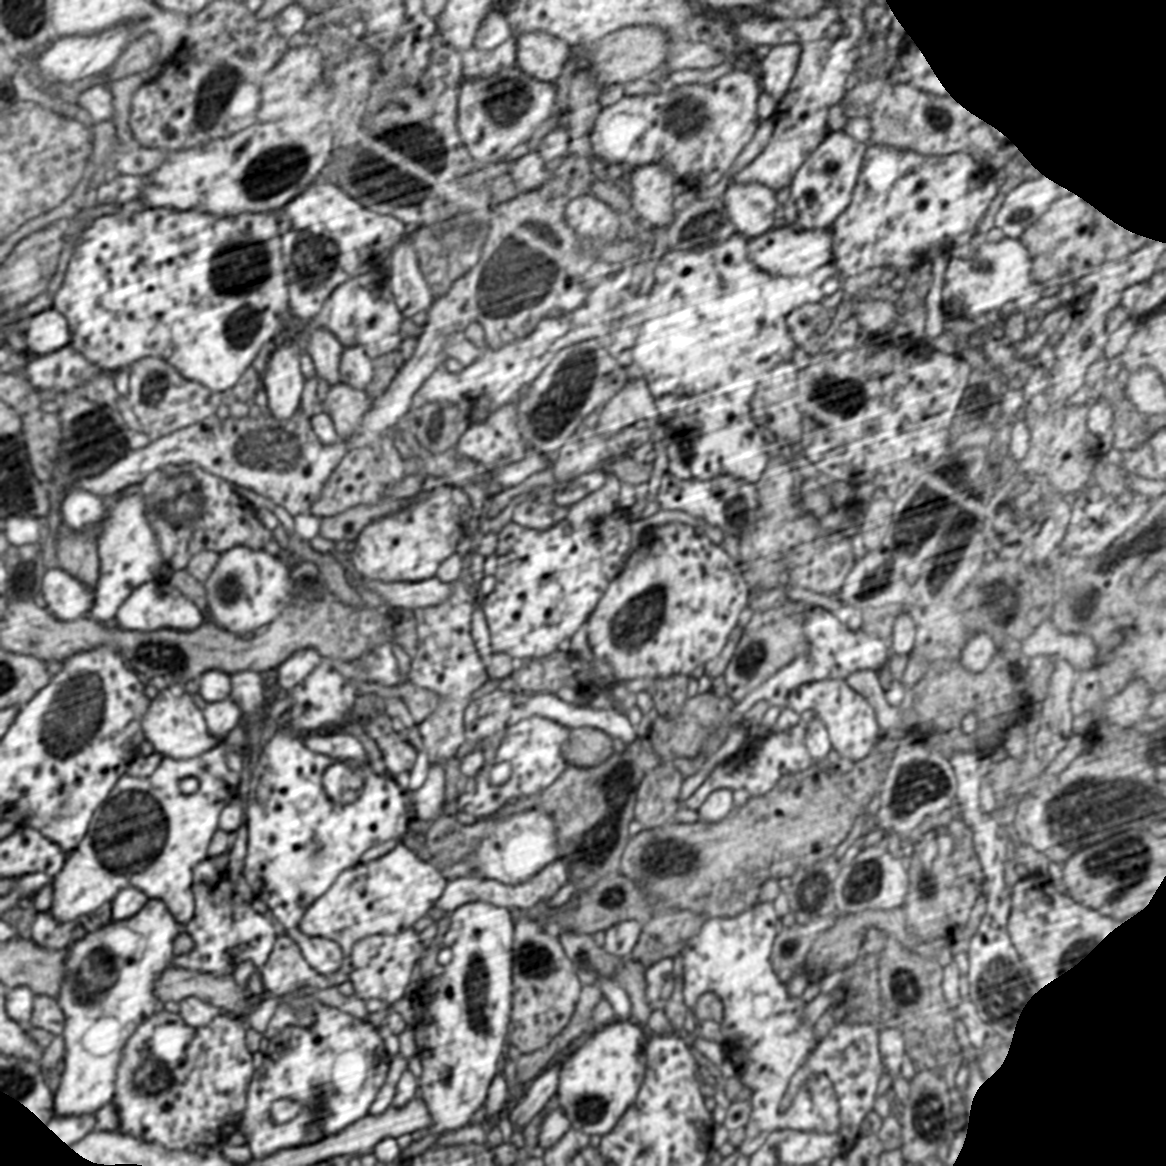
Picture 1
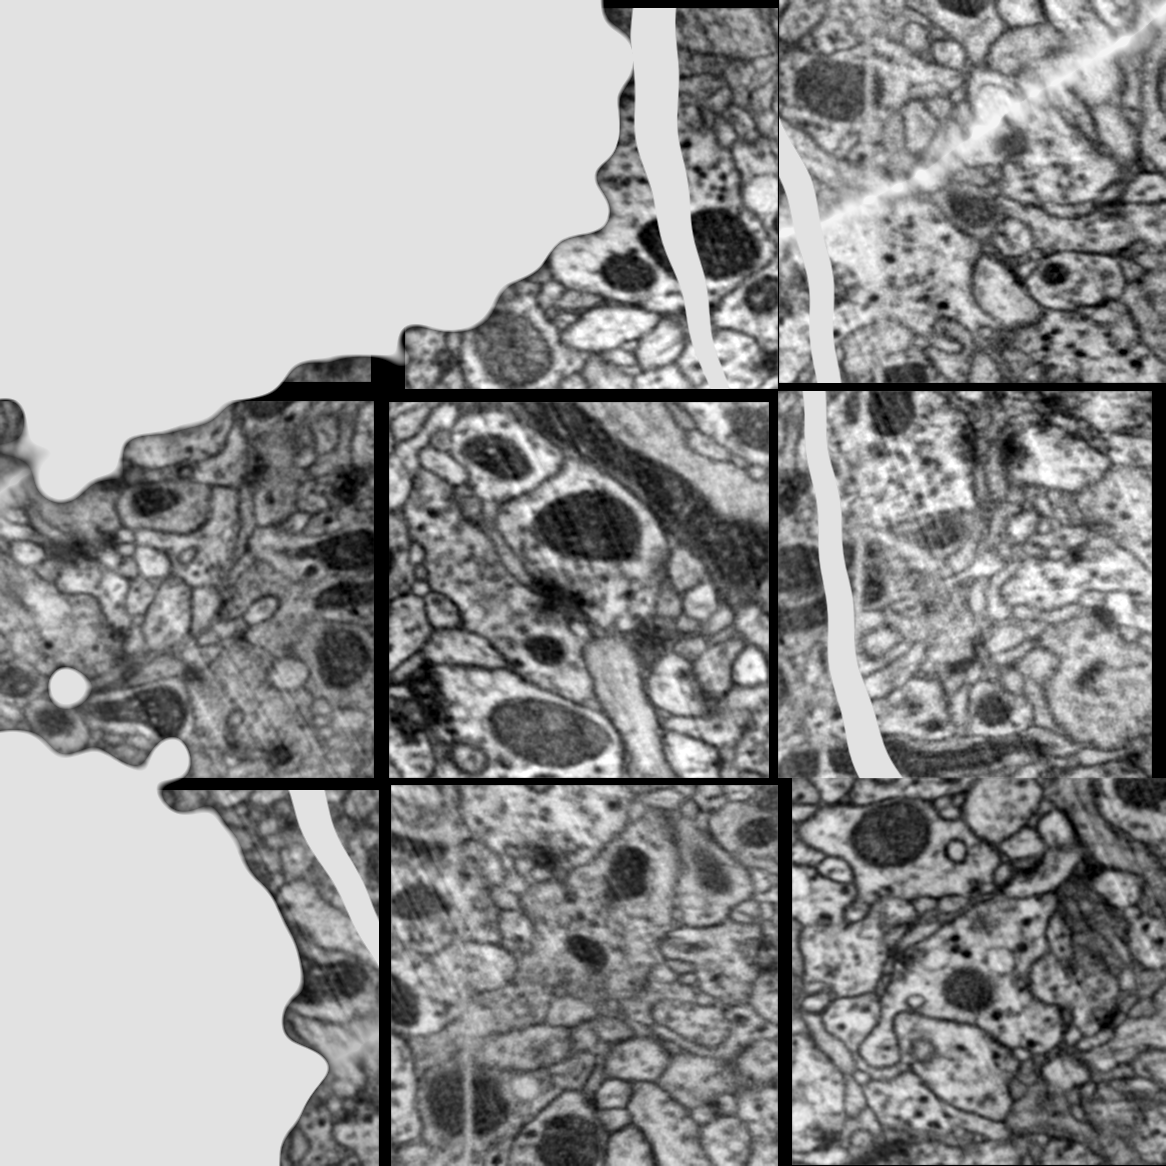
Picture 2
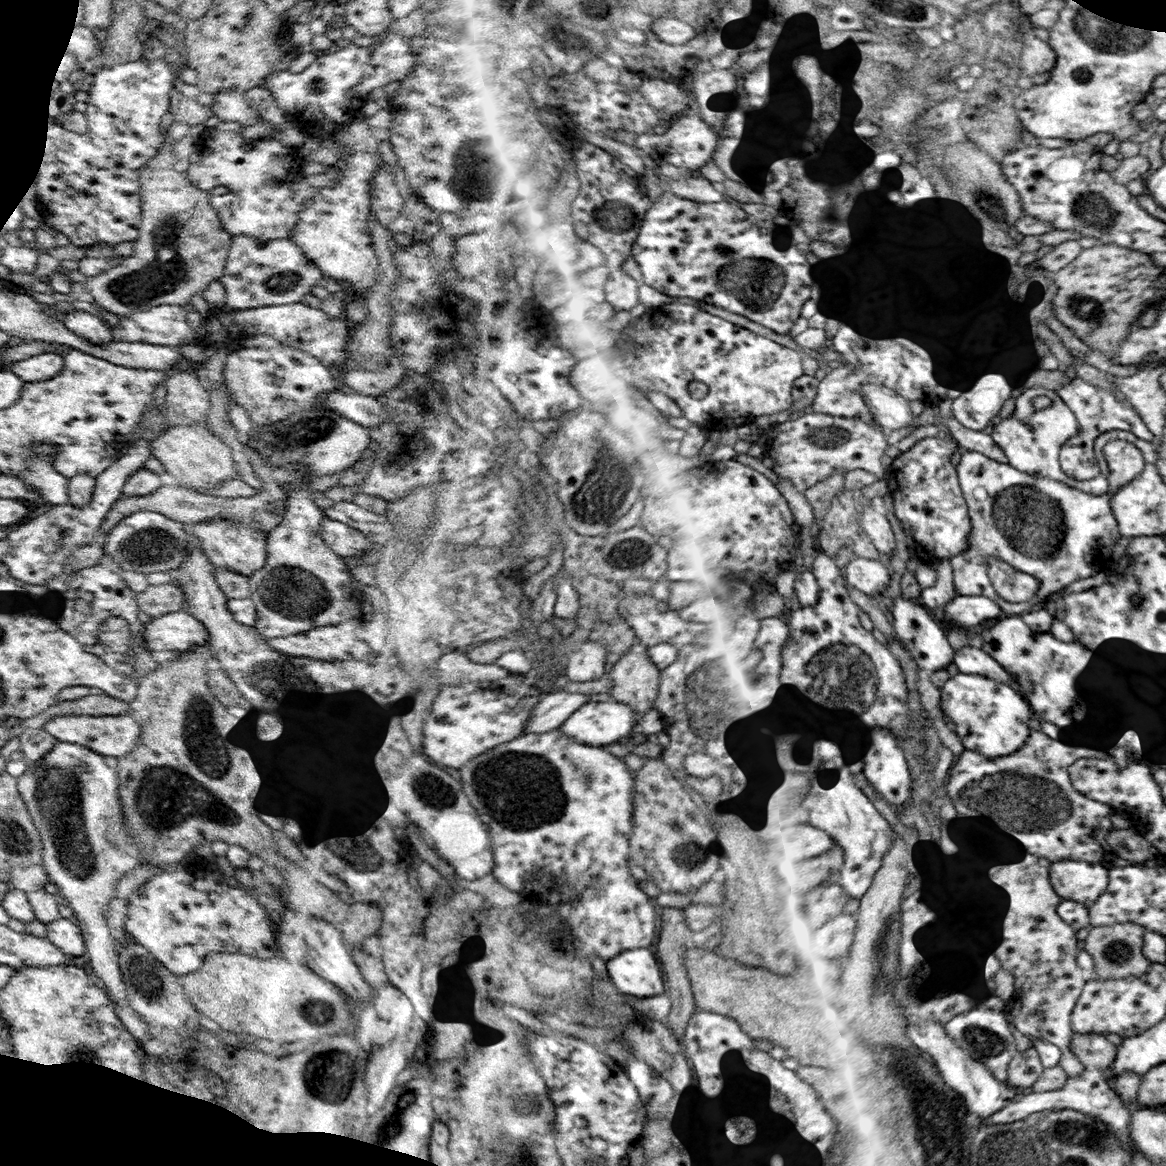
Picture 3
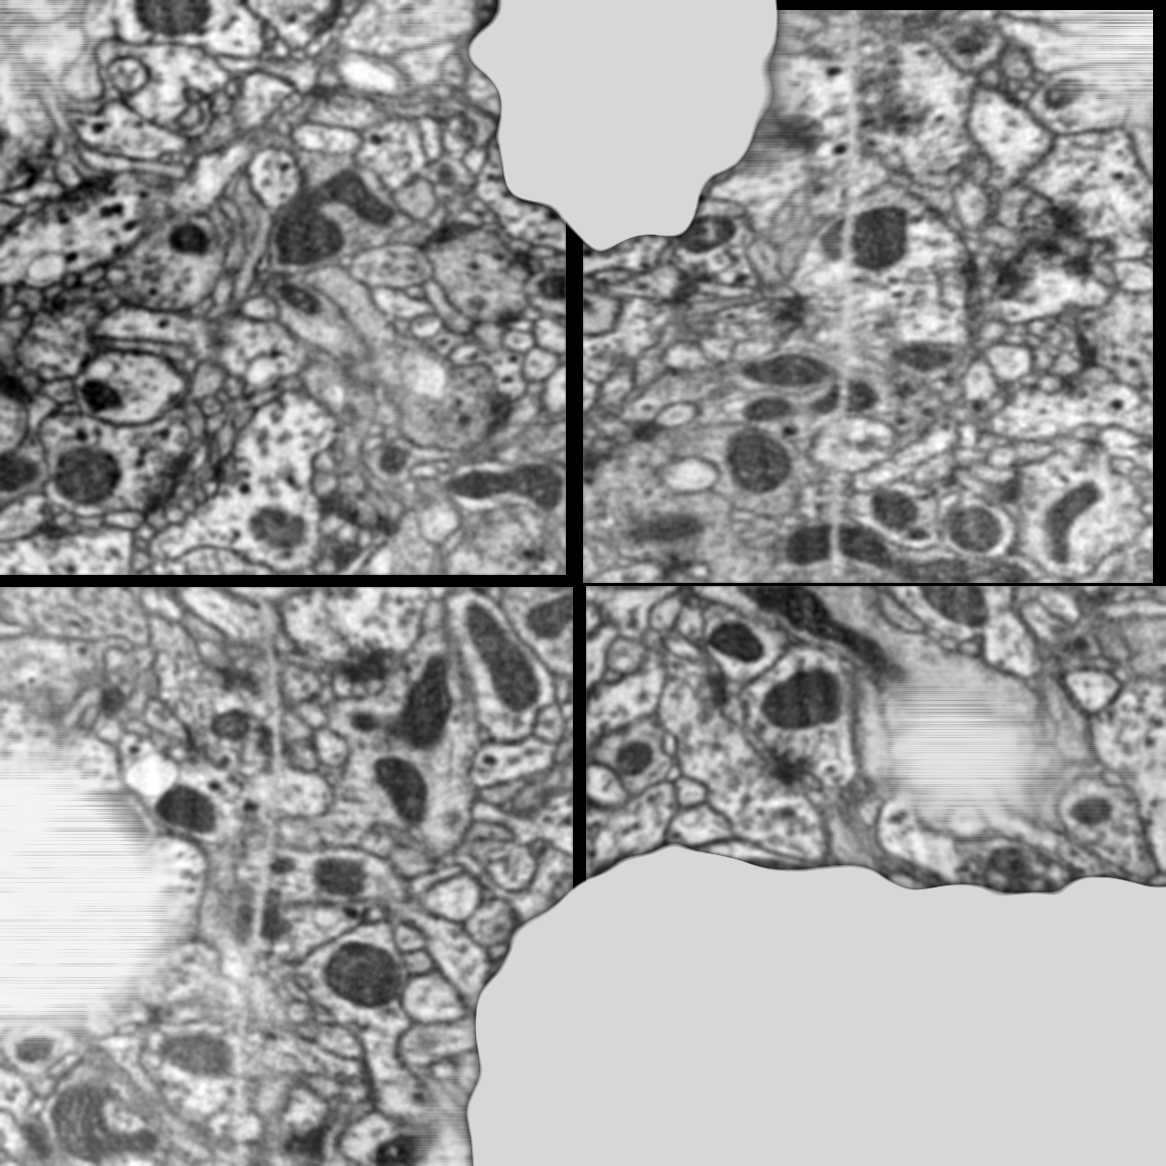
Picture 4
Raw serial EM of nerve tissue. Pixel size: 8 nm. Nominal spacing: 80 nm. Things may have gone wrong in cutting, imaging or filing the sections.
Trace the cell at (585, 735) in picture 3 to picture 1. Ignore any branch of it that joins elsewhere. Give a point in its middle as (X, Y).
(283, 383)

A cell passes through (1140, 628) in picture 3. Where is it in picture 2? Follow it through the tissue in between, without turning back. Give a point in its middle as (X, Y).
(847, 956)

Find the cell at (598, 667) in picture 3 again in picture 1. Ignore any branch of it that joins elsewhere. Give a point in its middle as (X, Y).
(356, 369)

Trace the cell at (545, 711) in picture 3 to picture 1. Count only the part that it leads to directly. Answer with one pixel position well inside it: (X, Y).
(324, 347)

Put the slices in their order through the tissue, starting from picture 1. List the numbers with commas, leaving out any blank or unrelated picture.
1, 2, 4, 3

